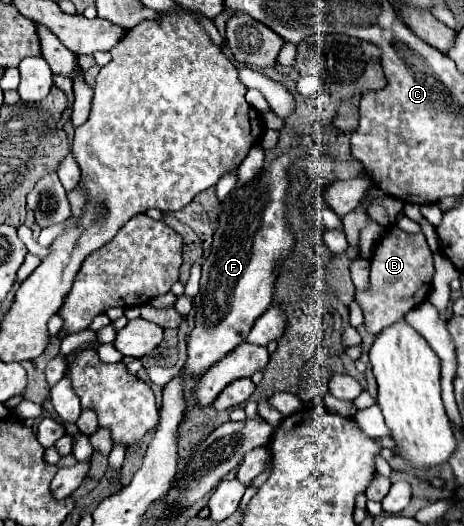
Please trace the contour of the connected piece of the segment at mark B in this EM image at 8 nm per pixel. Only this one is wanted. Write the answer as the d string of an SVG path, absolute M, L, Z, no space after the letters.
M392 226L384 232L382 240L374 248L370 264L370 288L356 290L354 300L364 312L364 328L370 334L378 334L384 326L404 318L408 310L412 310L414 306L424 302L424 298L428 298L434 276L434 264L432 250L428 248L424 234L406 234L398 226Z

